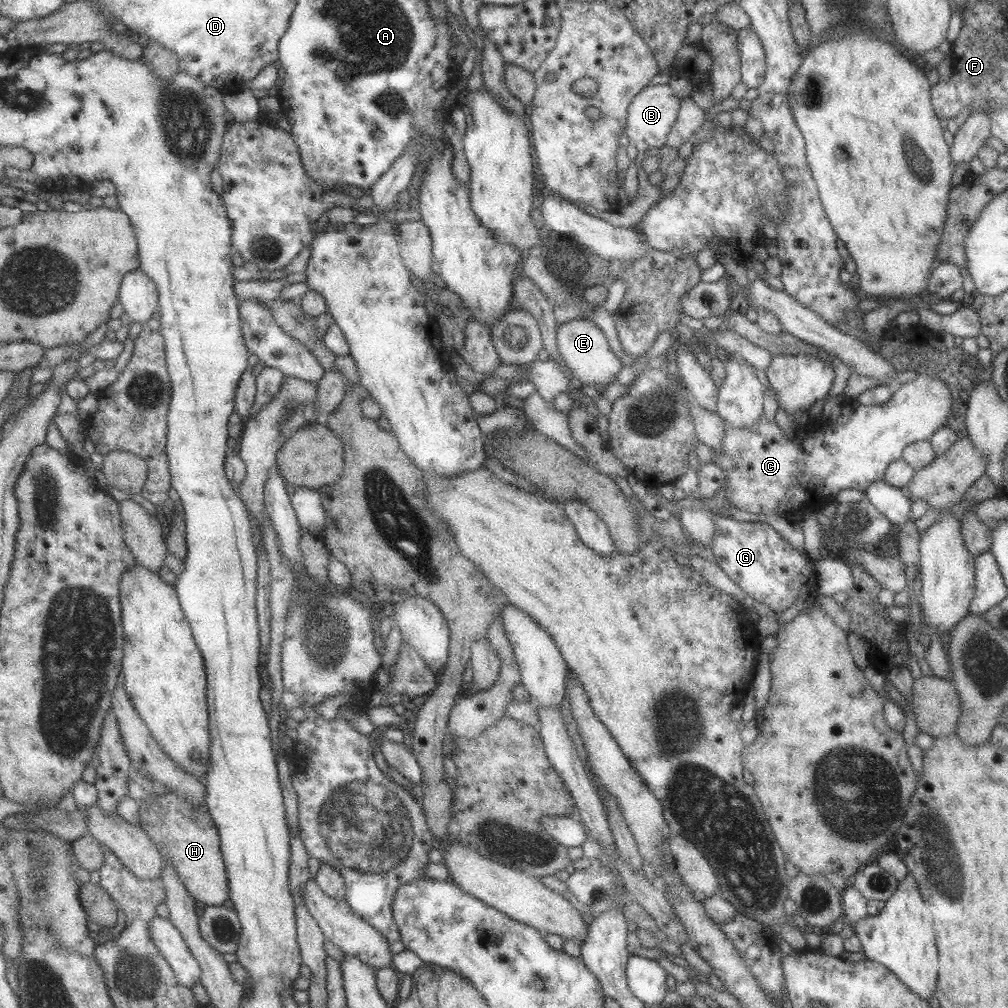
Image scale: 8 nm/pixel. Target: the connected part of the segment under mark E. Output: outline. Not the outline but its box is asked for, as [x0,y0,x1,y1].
[559,319,623,392]

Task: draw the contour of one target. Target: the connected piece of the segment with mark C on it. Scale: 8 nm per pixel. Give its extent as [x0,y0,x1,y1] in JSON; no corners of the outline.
[713,372,952,523]

